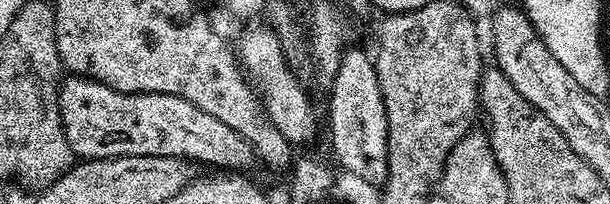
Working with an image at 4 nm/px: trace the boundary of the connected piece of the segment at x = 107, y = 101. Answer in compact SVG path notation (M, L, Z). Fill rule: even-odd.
M69 75L59 92L60 121L75 157L85 161L122 155L176 157L248 174L258 164L256 150L238 132L182 97L168 93L124 94L108 85Z

